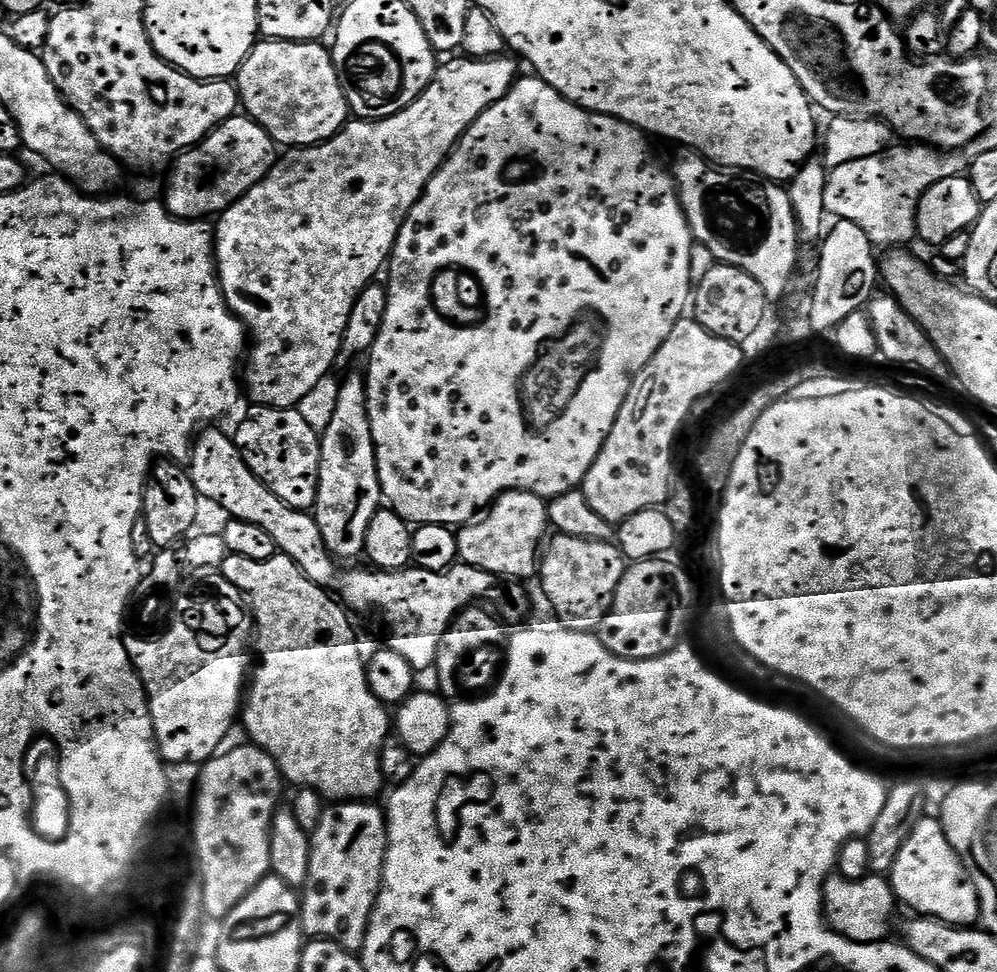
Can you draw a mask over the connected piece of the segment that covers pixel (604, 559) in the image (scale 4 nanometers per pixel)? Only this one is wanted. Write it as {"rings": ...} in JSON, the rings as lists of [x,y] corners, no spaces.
{"rings":[[[556,534],[543,549],[538,581],[563,627],[572,632],[595,633],[610,610],[614,590],[618,590],[618,582],[622,582],[625,567],[625,558],[615,543]]]}

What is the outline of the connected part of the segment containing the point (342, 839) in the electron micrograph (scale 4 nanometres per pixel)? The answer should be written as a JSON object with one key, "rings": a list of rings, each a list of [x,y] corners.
{"rings":[[[376,802],[347,803],[325,807],[316,831],[311,833],[310,874],[302,889],[300,921],[305,937],[332,940],[348,952],[359,953],[376,895],[384,883],[388,822],[385,809],[372,804]]]}

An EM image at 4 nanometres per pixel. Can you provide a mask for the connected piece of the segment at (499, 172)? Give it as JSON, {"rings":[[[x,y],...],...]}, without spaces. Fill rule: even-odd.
{"rings":[[[521,75],[501,100],[494,102],[490,110],[483,112],[464,131],[464,137],[456,143],[434,178],[430,178],[414,210],[410,210],[396,239],[392,259],[386,265],[386,318],[366,360],[368,413],[381,497],[387,507],[412,526],[463,526],[473,523],[504,492],[529,492],[550,501],[558,494],[577,491],[583,485],[590,466],[594,466],[594,458],[598,458],[598,450],[602,450],[614,426],[614,418],[618,418],[618,410],[622,410],[622,402],[626,402],[633,376],[644,369],[654,354],[658,354],[658,346],[670,338],[670,330],[674,330],[677,322],[685,319],[687,312],[684,311],[687,308],[689,311],[694,296],[694,281],[690,270],[690,254],[694,243],[692,231],[680,205],[676,181],[671,171],[656,161],[653,141],[641,128],[630,126],[613,116],[579,108],[539,76],[527,75]],[[520,159],[532,159],[540,167],[540,173],[521,184],[511,184],[504,177],[504,171]],[[488,220],[496,220],[496,228],[488,229]],[[452,262],[476,270],[488,288],[490,322],[478,330],[450,328],[440,318],[436,318],[428,304],[428,286],[434,270]]]}

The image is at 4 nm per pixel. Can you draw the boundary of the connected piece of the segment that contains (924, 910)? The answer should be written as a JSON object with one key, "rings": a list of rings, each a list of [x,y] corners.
{"rings":[[[925,818],[914,826],[910,838],[906,838],[906,846],[902,846],[898,853],[898,862],[894,862],[890,883],[897,901],[903,907],[905,904],[913,908],[913,913],[931,916],[958,928],[970,928],[981,923],[978,890],[954,846],[950,846],[939,819]]]}

